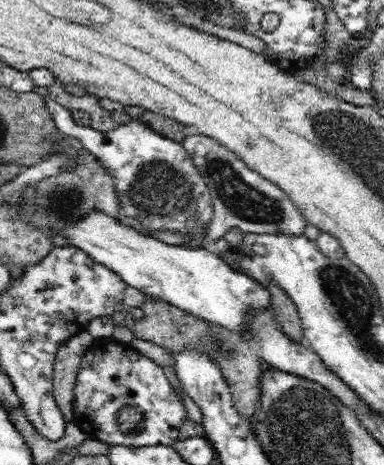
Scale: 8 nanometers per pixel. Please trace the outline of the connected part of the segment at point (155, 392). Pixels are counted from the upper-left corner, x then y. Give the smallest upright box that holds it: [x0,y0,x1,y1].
[74,337,188,446]

